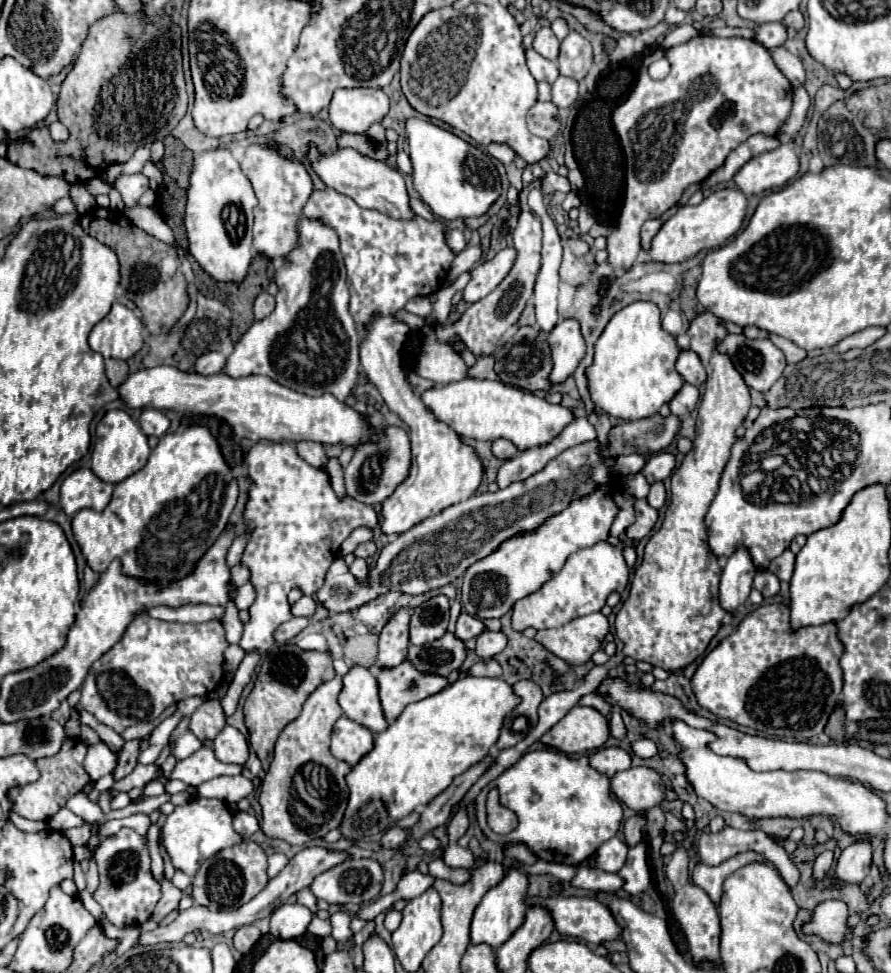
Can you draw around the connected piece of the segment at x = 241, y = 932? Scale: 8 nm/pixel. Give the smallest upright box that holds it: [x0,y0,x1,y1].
[233,925,261,955]

